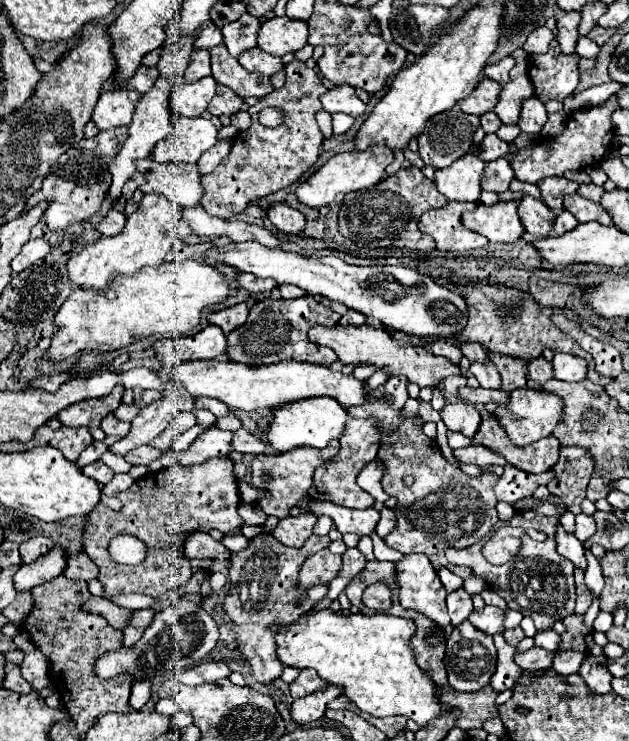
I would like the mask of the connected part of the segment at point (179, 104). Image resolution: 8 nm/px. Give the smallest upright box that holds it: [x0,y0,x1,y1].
[170,77,216,117]

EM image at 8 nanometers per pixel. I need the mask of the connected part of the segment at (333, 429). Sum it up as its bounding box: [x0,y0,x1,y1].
[266,397,348,453]

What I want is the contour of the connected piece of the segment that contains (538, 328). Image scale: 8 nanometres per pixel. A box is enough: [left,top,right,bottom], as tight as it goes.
[448,275,610,385]

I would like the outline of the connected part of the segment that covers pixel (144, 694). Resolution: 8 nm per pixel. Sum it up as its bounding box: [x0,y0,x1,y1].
[130,683,150,709]

